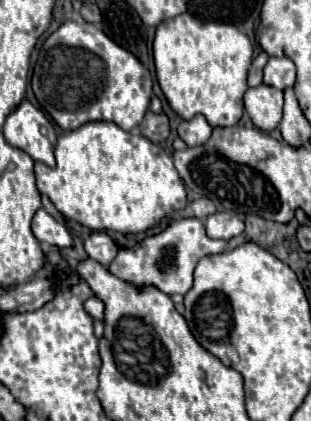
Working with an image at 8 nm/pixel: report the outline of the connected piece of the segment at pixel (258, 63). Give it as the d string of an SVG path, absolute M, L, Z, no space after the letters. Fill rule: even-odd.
M264 52L252 62L252 68L248 72L248 86L250 88L256 88L262 84L262 68L266 62L268 62L268 54L264 54Z

